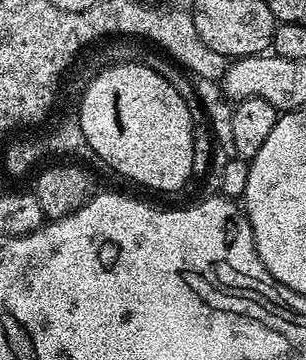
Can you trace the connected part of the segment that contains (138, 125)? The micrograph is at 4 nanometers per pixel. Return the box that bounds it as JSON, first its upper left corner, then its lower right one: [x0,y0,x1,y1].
[79,63,193,191]

